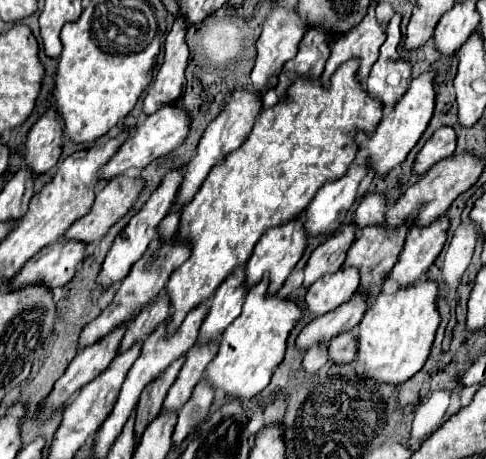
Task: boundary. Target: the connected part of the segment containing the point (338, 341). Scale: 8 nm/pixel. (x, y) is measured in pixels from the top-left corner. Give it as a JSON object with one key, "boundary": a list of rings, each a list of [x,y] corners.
{"boundary":[[[341,332],[329,342],[329,356],[335,364],[347,364],[357,356],[357,336],[353,332]]]}

